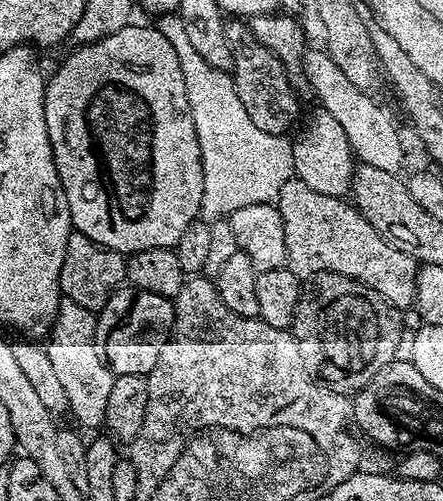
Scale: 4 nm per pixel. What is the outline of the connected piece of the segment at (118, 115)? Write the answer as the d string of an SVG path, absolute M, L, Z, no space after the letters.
M131 25L120 29L120 33L106 35L94 43L79 46L46 81L46 100L44 101L44 117L48 125L48 137L52 145L52 153L56 161L58 175L62 179L62 188L68 201L70 221L73 230L84 233L92 241L102 247L123 253L133 253L157 247L173 248L180 241L180 233L188 229L188 225L199 218L202 210L202 194L204 193L204 173L200 157L200 141L196 137L196 125L192 121L192 109L188 105L188 93L184 89L184 73L180 69L180 57L176 57L176 49L168 42L168 37L160 33L157 26L137 27Z

